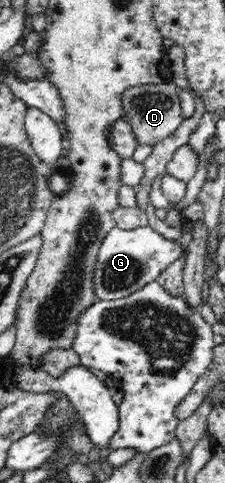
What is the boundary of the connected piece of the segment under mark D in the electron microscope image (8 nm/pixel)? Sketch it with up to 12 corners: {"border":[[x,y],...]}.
{"border":[[170,80],[122,92],[124,120],[139,146],[154,147],[181,127]]}

